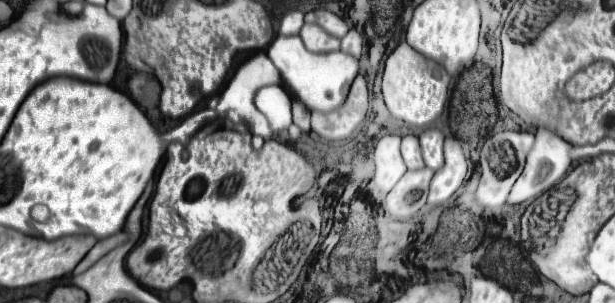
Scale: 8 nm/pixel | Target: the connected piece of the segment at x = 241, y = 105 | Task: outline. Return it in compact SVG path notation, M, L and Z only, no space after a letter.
M257 53L253 55L249 61L245 61L237 71L235 75L231 77L231 81L227 83L225 91L221 93L221 99L215 107L217 115L219 117L225 117L233 123L243 123L253 135L261 135L265 137L265 117L257 111L253 99L255 99L255 93L265 87L265 85L281 85L281 77L279 77L279 71L275 69L275 65L271 65L271 61L265 57L265 53Z

